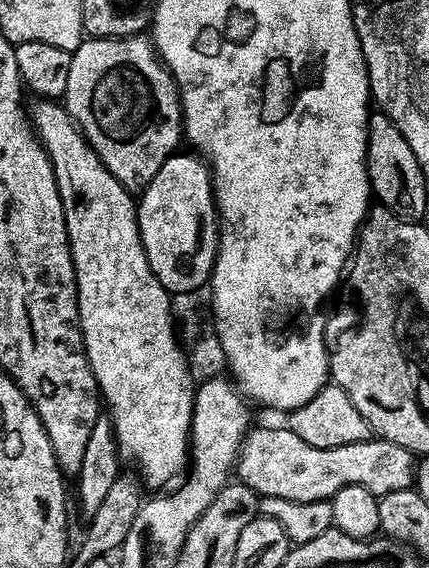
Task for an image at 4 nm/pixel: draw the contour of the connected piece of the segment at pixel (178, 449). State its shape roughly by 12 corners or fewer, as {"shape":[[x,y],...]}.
{"shape":[[30,107],[125,460],[190,459],[198,383],[137,200],[67,107]]}

